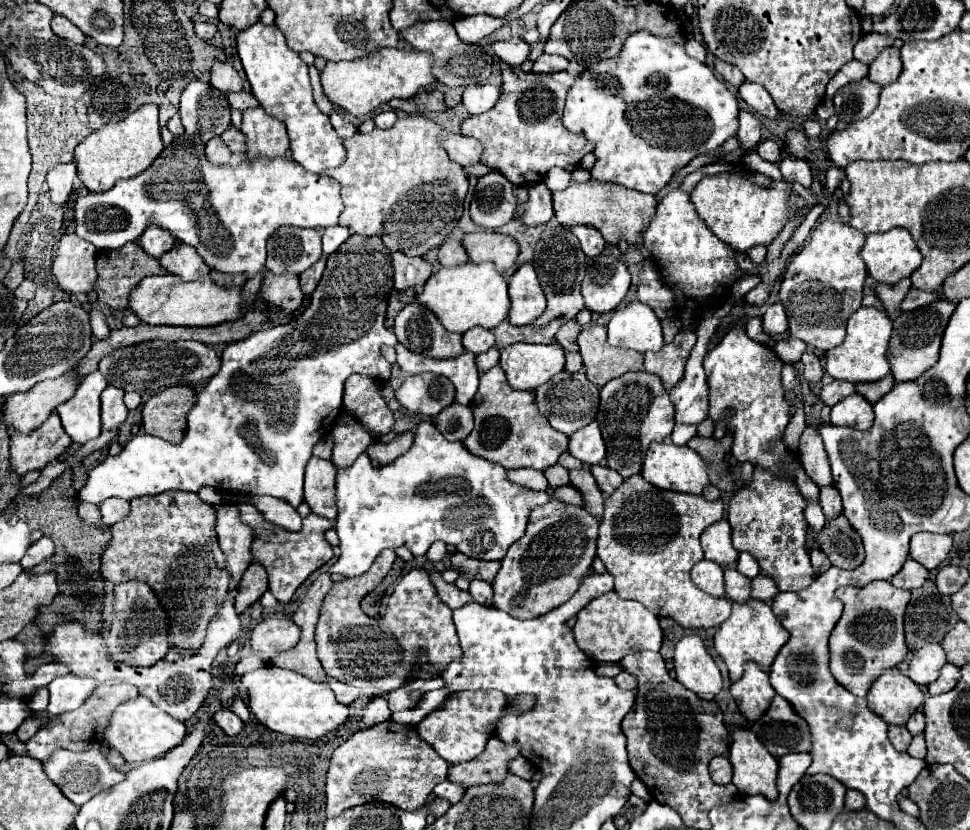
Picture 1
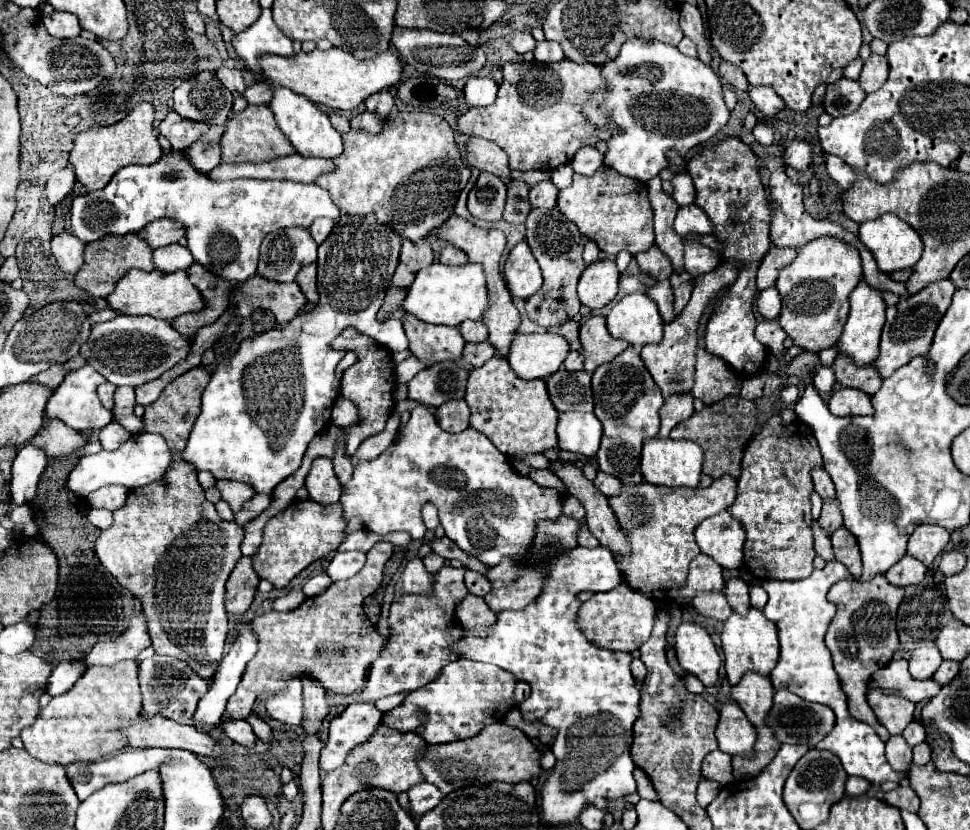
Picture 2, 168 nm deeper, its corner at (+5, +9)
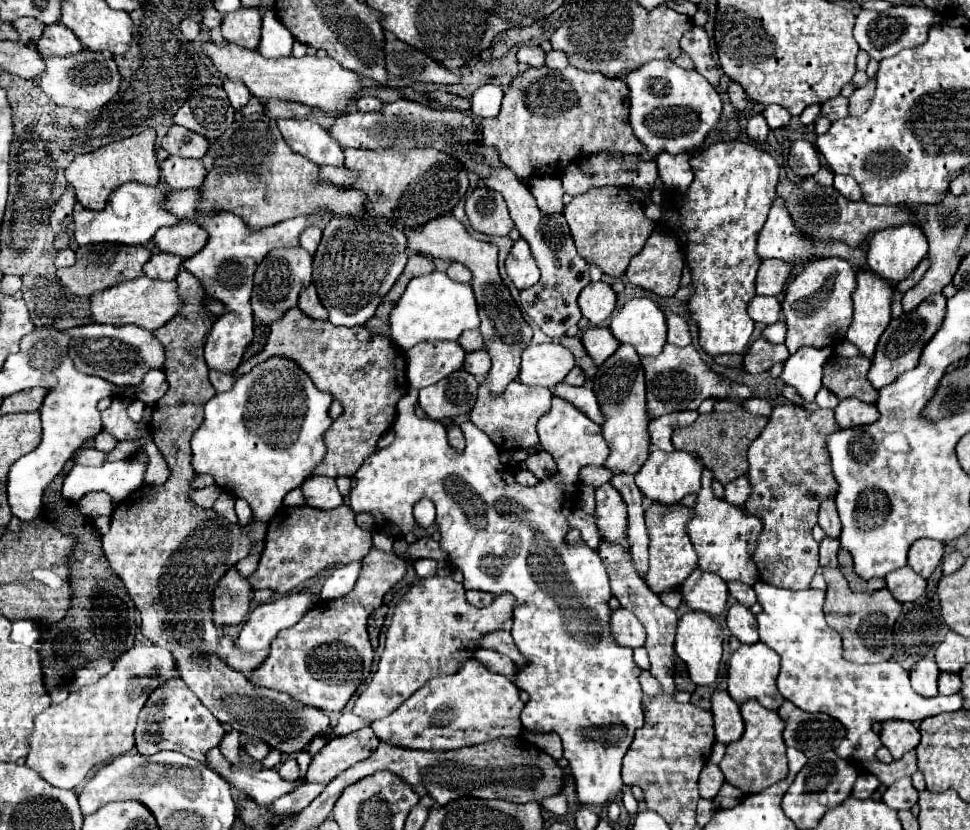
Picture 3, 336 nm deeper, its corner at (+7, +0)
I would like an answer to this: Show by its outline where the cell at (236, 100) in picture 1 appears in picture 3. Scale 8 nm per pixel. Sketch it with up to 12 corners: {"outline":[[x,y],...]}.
{"outline":[[263,100],[273,118],[307,118],[309,106],[285,100]]}

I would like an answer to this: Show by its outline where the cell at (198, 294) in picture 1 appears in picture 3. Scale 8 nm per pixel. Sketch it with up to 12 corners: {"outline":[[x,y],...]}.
{"outline":[[147,276],[89,298],[97,324],[157,330],[179,310],[177,282]]}

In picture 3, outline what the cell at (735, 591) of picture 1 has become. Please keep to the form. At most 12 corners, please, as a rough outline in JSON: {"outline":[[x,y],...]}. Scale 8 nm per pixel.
{"outline":[[729,608],[727,626],[743,644],[759,642],[749,608]]}

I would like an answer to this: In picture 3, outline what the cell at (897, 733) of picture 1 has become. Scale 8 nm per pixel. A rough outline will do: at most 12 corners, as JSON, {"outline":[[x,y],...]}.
{"outline":[[911,778],[889,786],[883,802],[891,810],[911,810],[919,792]]}

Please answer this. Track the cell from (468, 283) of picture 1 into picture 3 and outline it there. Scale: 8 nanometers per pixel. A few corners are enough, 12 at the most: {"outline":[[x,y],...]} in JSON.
{"outline":[[417,276],[389,314],[393,342],[457,340],[479,328],[473,288]]}

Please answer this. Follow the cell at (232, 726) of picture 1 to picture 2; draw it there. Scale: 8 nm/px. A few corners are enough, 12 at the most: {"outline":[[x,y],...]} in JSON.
{"outline":[[223,719],[229,739],[247,747],[255,745],[255,733],[243,719]]}

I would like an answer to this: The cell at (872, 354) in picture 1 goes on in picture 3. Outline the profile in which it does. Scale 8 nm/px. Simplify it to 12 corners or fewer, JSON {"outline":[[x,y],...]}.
{"outline":[[857,270],[855,312],[847,330],[867,358],[891,322],[893,288]]}

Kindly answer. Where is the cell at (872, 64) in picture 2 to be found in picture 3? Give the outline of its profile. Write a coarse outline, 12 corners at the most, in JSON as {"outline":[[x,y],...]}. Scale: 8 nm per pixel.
{"outline":[[875,80],[857,88],[849,98],[849,114],[861,116],[869,108]]}

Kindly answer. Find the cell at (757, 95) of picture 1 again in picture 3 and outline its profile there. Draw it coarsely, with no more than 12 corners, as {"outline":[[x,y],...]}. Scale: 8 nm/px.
{"outline":[[777,104],[767,106],[763,116],[771,128],[789,124],[789,114]]}

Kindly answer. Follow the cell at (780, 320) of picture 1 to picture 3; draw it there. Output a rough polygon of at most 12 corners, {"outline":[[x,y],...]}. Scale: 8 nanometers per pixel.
{"outline":[[755,296],[747,314],[761,324],[775,324],[781,304],[775,296]]}

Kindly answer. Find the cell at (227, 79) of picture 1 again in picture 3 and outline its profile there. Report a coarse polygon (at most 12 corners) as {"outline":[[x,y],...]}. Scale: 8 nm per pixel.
{"outline":[[225,80],[227,96],[237,112],[249,102],[251,92],[239,80]]}

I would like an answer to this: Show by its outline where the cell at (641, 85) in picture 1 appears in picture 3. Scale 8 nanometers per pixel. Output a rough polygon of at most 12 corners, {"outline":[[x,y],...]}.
{"outline":[[651,60],[623,80],[629,122],[661,150],[699,148],[721,98],[697,70]]}

